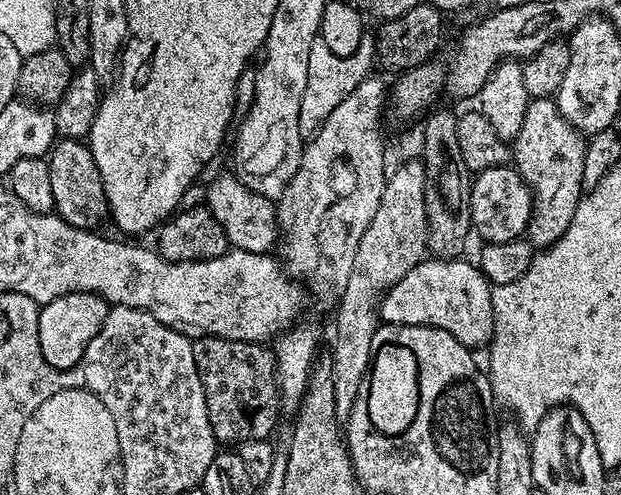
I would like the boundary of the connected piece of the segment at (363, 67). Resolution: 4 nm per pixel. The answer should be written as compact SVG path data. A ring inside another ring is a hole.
M315 38L312 42L312 54L308 54L308 84L304 86L304 98L300 102L300 130L303 137L309 138L321 128L322 124L360 86L360 82L371 75L372 66L375 67L375 45L370 42L364 42L356 50L356 54L347 56L337 56L324 46L321 38Z

